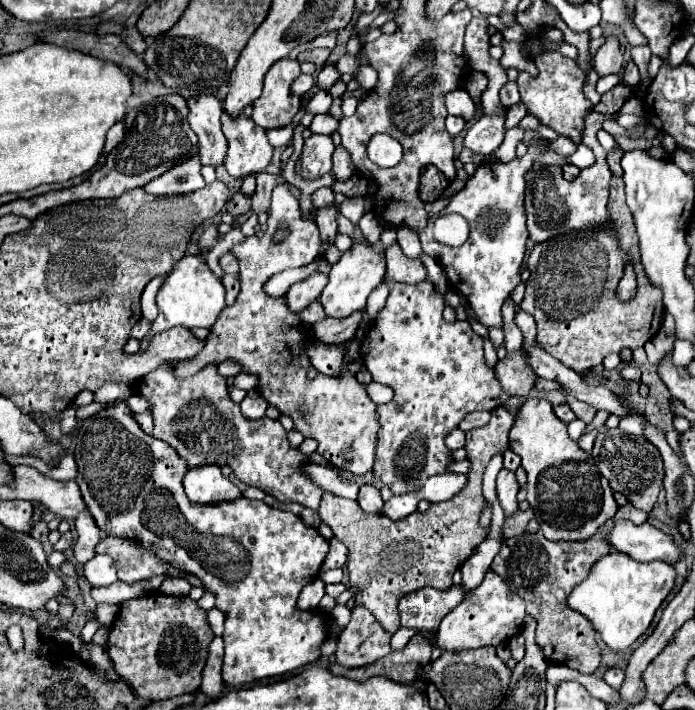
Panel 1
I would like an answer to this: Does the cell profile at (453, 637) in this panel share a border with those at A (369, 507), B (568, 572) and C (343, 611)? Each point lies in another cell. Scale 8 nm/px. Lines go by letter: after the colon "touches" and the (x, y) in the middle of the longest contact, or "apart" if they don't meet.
A: apart
B: touches (510, 588)
C: apart

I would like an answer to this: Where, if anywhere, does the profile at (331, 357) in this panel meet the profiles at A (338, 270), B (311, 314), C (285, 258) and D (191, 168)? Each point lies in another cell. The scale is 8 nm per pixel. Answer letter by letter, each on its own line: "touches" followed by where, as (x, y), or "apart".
A: apart
B: apart
C: touches (339, 368)
D: apart

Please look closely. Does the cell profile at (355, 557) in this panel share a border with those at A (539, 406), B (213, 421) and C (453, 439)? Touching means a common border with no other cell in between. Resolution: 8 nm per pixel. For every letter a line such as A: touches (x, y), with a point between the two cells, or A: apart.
A: touches (509, 431)
B: touches (320, 501)
C: touches (465, 439)

